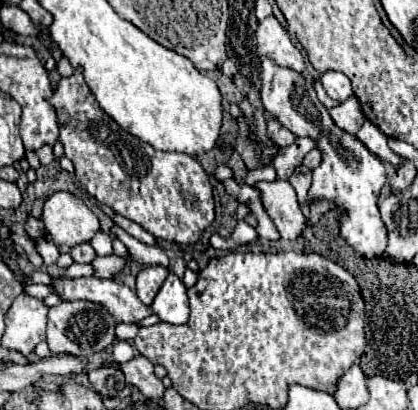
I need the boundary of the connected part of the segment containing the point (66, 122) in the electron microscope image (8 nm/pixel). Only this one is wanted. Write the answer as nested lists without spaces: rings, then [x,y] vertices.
[[[77,68],[71,78],[61,78],[51,96],[59,118],[65,156],[75,166],[77,180],[101,204],[137,222],[159,240],[177,244],[195,242],[215,220],[215,198],[207,172],[187,154],[155,150],[115,124],[99,106]]]

